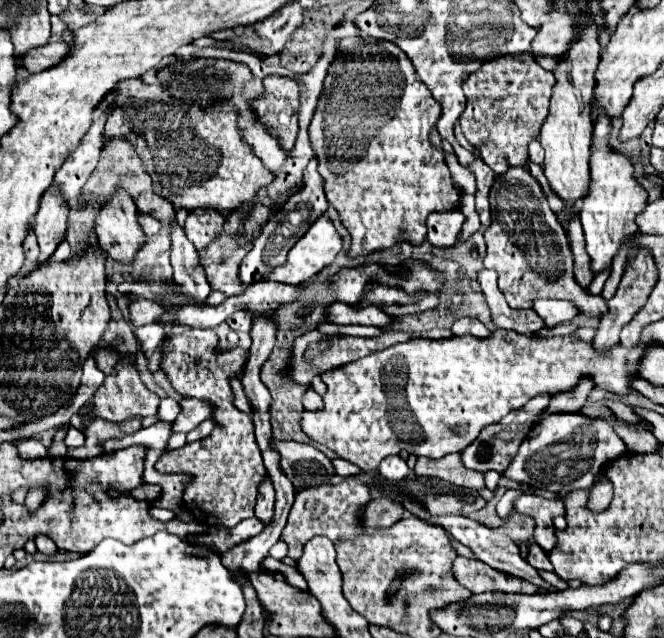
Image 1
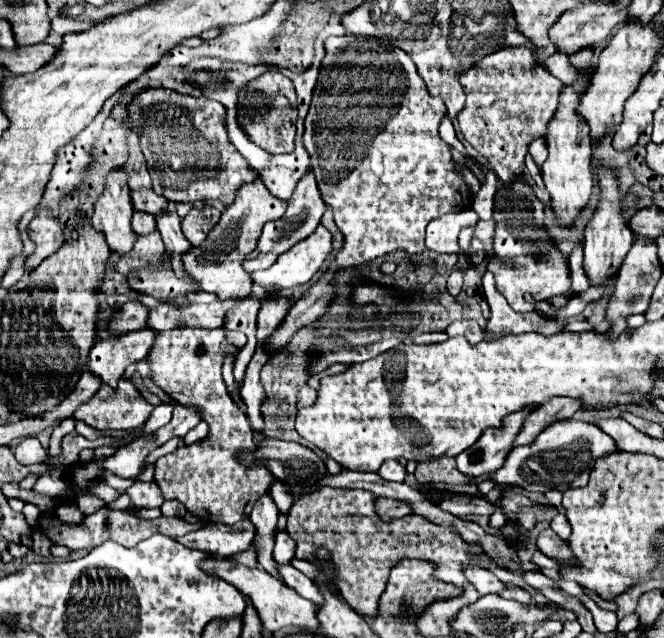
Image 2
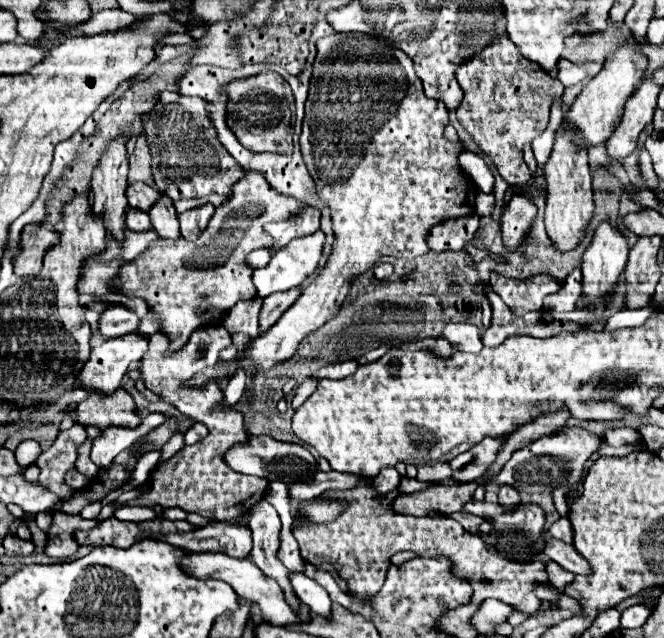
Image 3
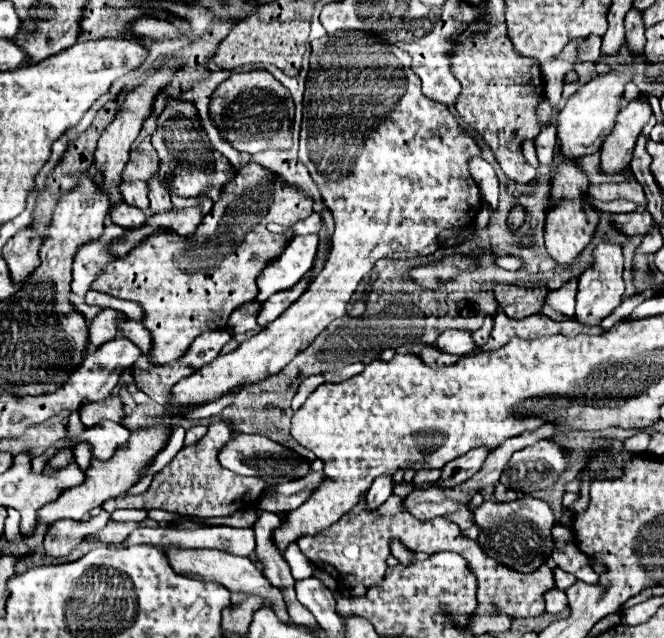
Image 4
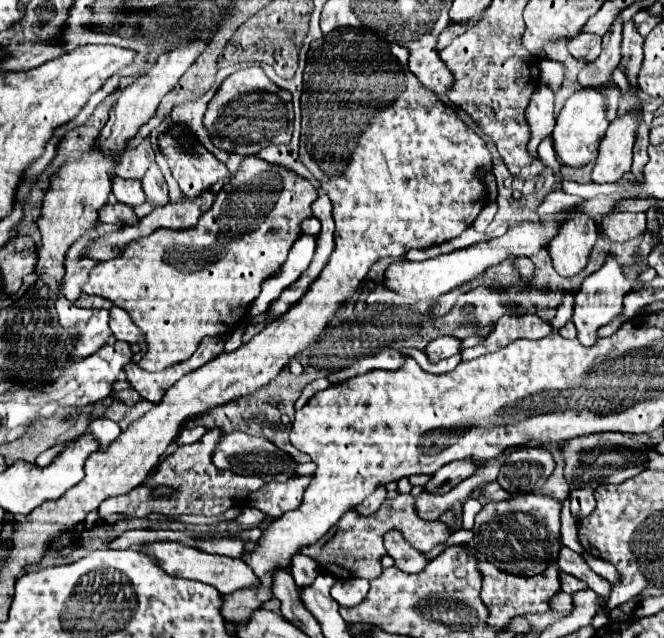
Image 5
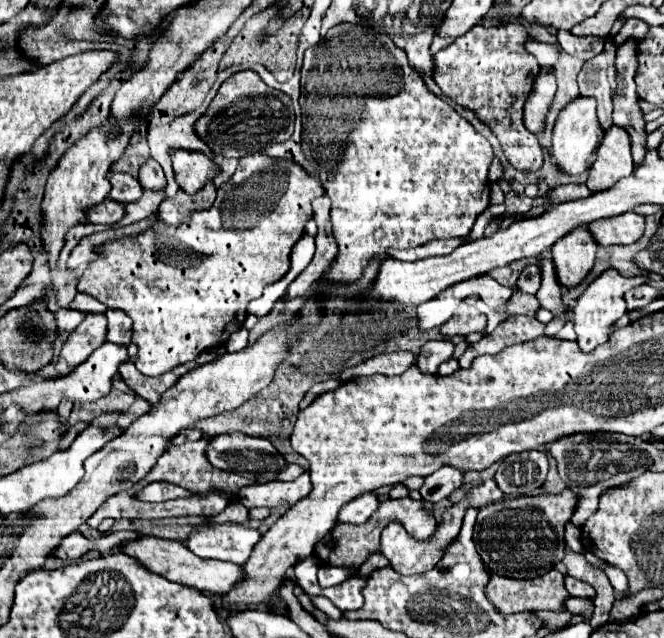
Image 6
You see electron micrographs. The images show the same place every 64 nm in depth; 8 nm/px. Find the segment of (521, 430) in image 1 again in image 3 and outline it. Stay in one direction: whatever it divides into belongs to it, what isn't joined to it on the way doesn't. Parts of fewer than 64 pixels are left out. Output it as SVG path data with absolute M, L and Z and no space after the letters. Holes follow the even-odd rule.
M486 436L480 444L470 448L468 452L462 452L456 460L450 462L452 480L472 482L472 480L484 476L484 472L488 472L488 468L494 464L494 460L506 440L508 440L508 436L504 440L492 440L492 436Z

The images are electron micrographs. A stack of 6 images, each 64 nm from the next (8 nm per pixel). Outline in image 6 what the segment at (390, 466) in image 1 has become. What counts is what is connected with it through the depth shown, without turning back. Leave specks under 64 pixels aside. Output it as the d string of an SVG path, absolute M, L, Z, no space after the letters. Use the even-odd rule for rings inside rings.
M364 494L352 502L348 502L338 516L338 522L350 522L350 524L362 524L366 522L378 508L378 496L376 494Z

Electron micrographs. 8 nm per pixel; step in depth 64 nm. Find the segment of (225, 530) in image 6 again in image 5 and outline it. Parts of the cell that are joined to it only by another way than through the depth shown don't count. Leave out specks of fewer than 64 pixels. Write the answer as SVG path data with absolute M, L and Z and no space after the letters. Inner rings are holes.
M208 540L208 542L198 542L196 548L212 554L232 556L232 558L240 558L244 552L244 546L240 540Z

